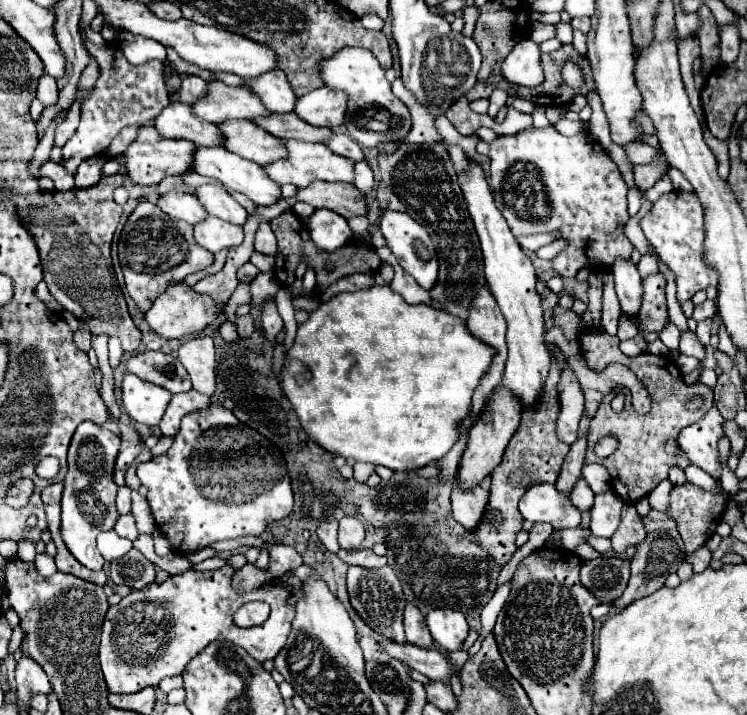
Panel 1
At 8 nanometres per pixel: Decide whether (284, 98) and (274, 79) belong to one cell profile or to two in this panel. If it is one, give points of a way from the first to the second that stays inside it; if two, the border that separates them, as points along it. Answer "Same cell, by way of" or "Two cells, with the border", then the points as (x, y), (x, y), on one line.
Same cell, by way of (274, 93)

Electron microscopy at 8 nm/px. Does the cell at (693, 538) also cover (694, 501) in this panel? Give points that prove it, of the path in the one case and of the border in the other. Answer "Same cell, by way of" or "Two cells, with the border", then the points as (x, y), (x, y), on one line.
Same cell, by way of (695, 524)

